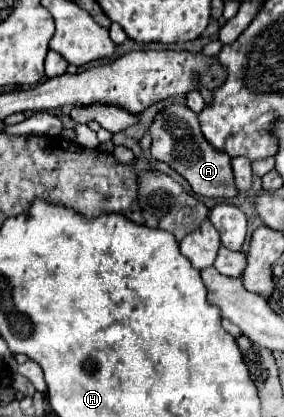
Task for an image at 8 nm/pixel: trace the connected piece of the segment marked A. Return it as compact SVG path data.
M170 104L162 114L156 116L150 134L154 136L152 140L152 158L162 160L170 164L180 176L188 180L192 190L198 196L206 198L234 198L238 194L238 188L234 184L232 176L232 166L230 166L230 156L222 150L216 150L210 146L200 130L198 116L188 108L180 104Z

